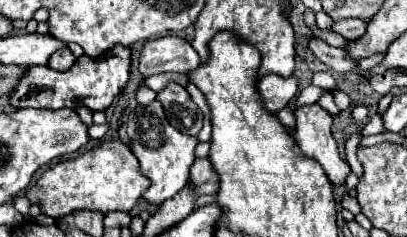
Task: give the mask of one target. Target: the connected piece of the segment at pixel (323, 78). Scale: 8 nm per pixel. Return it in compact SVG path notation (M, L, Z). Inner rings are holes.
M322 71L322 73L314 73L314 81L312 81L316 87L320 89L326 89L326 91L334 91L336 89L336 81L330 73Z

